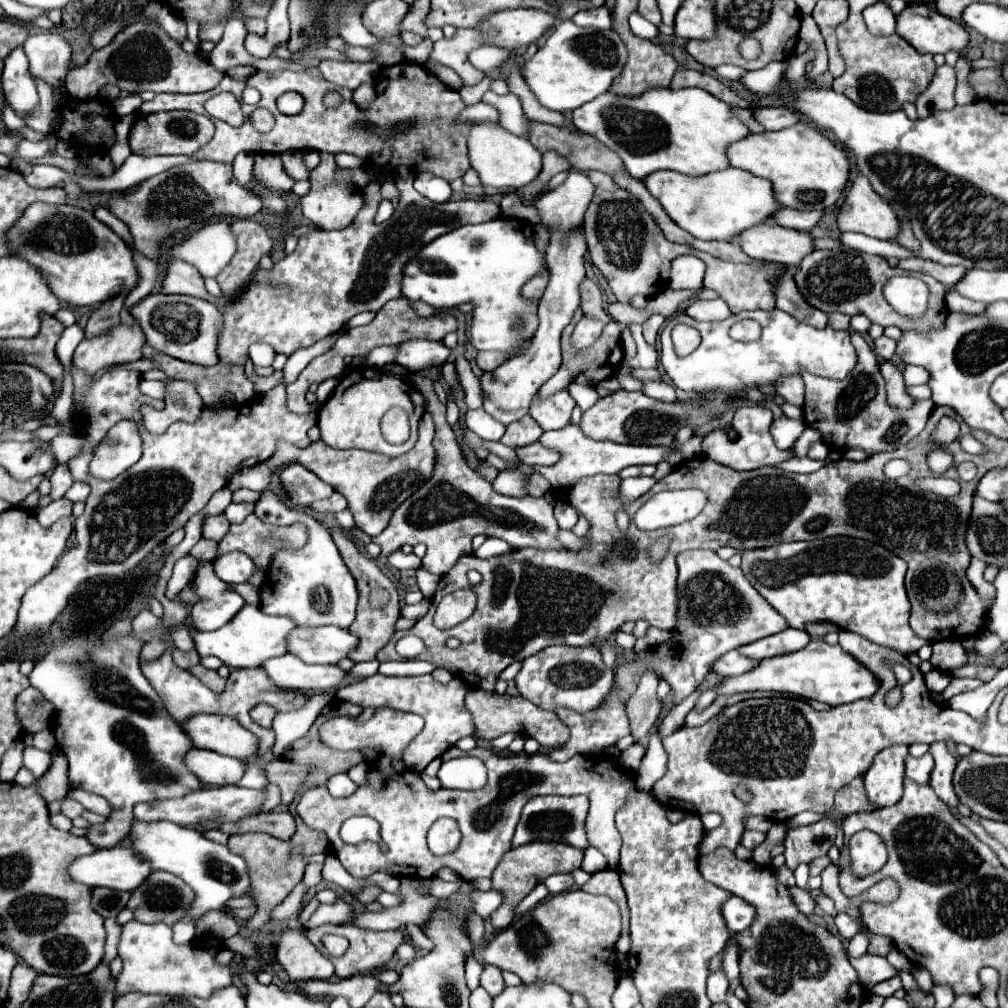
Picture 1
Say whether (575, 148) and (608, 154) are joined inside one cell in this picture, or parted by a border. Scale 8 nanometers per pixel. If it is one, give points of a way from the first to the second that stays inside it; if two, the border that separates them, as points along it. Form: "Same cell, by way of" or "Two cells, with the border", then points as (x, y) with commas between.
Same cell, by way of (590, 152)

